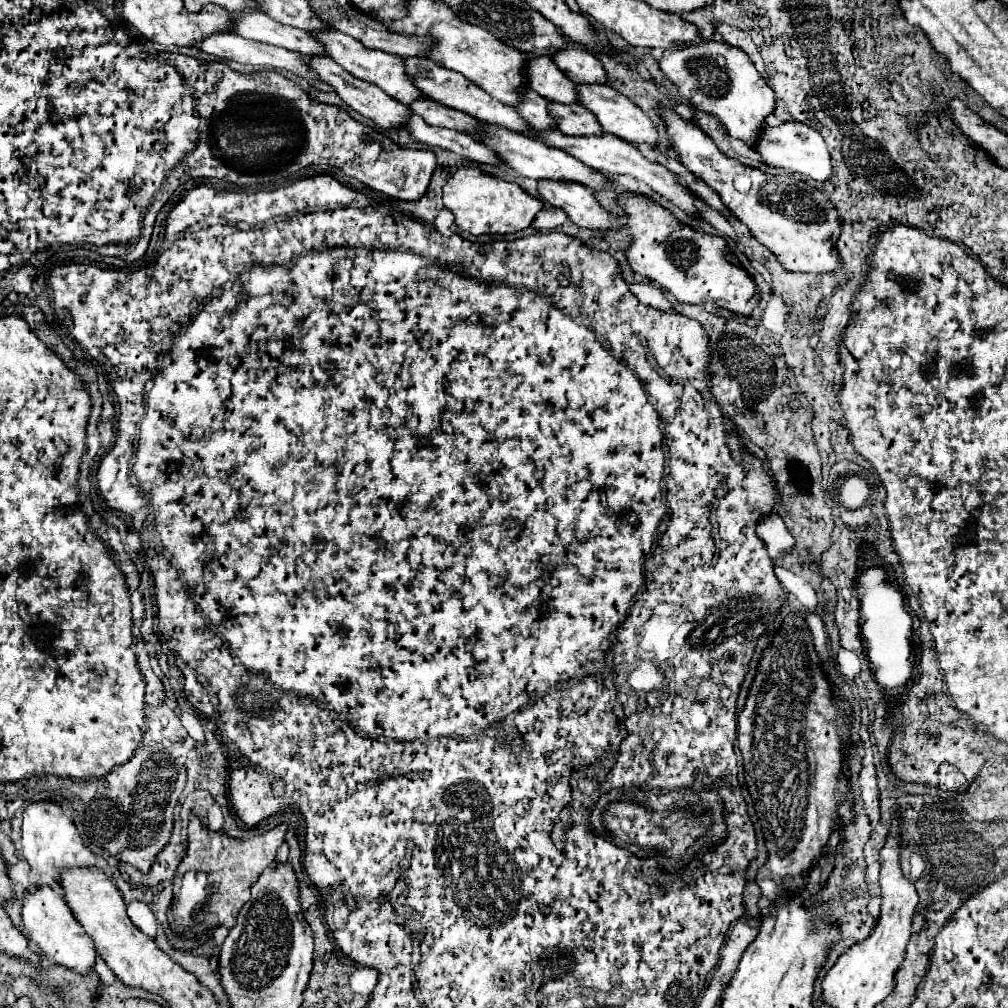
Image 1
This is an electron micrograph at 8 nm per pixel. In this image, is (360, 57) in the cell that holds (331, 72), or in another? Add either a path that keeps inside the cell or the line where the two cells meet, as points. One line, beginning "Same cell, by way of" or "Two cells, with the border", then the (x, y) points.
Two cells, with the border (324, 54), (331, 57), (349, 74), (362, 79), (362, 81), (377, 85), (384, 93), (409, 106)

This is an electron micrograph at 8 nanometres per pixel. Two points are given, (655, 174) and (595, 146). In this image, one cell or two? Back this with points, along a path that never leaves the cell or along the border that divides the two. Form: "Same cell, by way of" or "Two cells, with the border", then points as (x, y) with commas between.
Same cell, by way of (623, 162)

